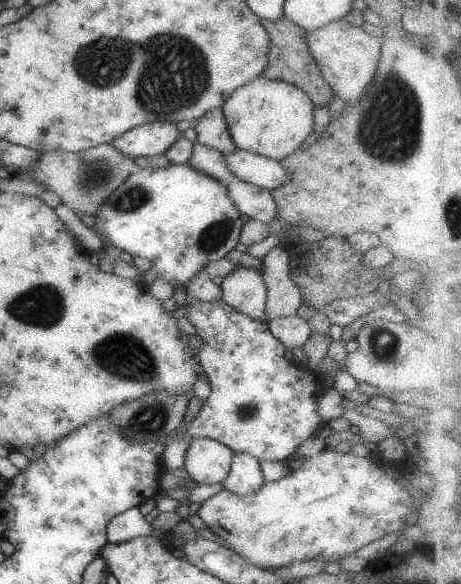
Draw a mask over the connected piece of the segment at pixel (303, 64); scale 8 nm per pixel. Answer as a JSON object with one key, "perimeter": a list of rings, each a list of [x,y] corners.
{"perimeter":[[[284,16],[276,22],[263,19],[260,21],[263,22],[270,37],[270,46],[267,53],[269,56],[268,64],[263,70],[262,76],[268,80],[284,81],[285,83],[296,85],[309,96],[315,108],[327,107],[332,102],[334,93],[331,86],[323,79],[318,63],[312,56],[312,51],[306,38],[307,32],[287,21]]]}

